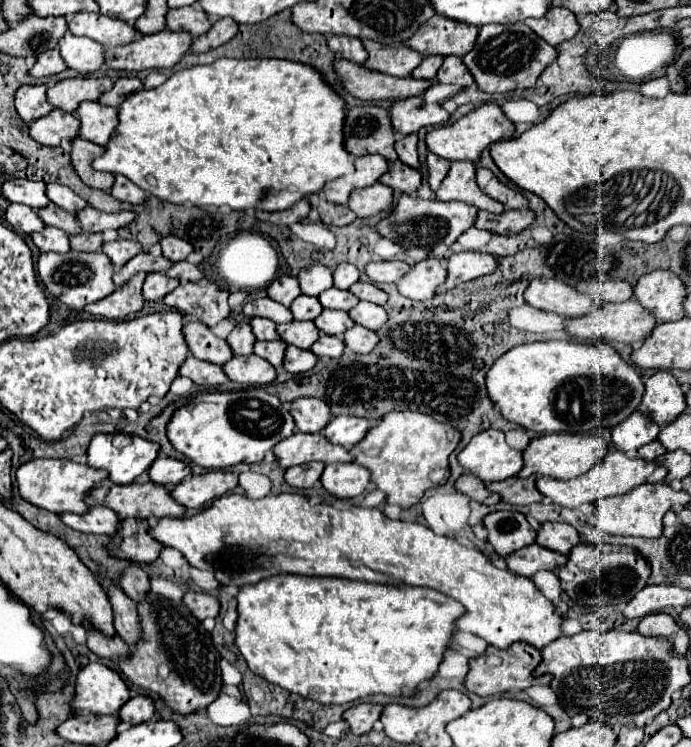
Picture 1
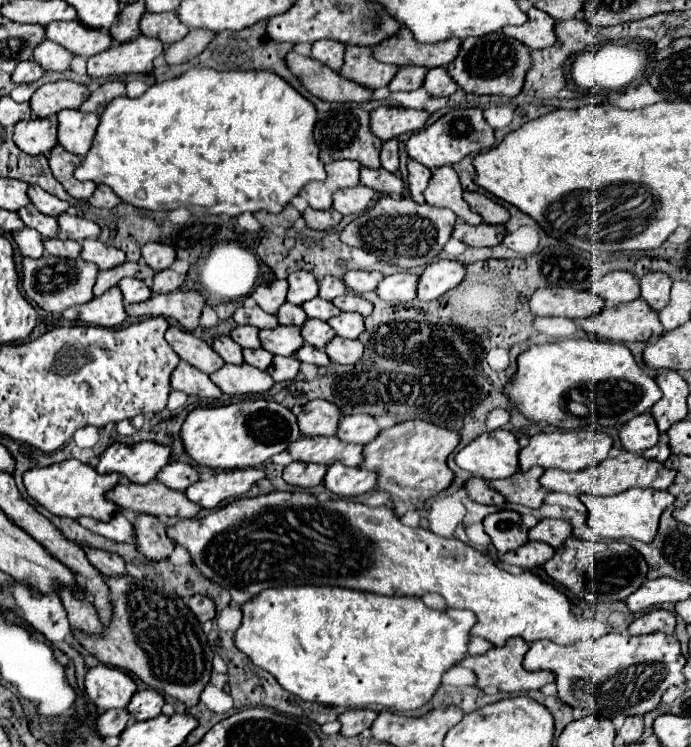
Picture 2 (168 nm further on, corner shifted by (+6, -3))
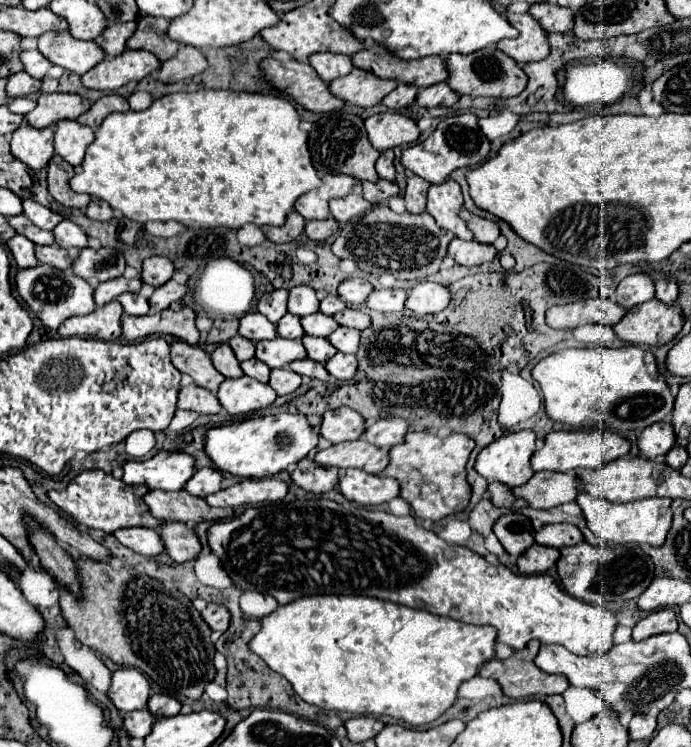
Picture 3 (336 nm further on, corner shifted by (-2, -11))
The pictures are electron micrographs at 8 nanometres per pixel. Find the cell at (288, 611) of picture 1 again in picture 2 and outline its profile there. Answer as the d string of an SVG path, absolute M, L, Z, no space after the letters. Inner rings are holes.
M279 586L279 588L267 588L259 596L253 596L249 602L241 606L243 610L243 622L239 630L235 632L235 646L247 654L247 658L261 670L267 670L277 678L277 682L291 694L297 694L301 700L307 702L319 702L319 704L333 704L333 706L367 706L367 704L381 704L385 708L395 708L399 712L415 710L423 706L437 686L441 684L441 676L445 670L455 666L463 656L467 654L467 640L469 630L475 624L475 614L471 610L433 610L423 604L421 598L413 596L379 596L371 592L361 590L349 590L339 586Z

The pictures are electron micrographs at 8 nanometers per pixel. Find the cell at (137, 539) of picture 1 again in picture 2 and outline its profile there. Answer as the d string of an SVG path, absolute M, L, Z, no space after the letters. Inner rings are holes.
M141 514L135 522L135 546L151 562L165 560L175 548L165 534L165 526L147 514Z

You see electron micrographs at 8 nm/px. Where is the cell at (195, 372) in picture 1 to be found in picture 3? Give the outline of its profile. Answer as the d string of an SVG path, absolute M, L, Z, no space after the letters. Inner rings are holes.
M191 384L179 390L177 408L193 410L197 414L217 414L221 410L221 404L213 392L201 390L197 384Z

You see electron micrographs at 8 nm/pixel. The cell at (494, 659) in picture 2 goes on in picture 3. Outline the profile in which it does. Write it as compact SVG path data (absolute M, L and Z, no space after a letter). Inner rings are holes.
M533 640L511 660L493 658L487 664L483 664L483 668L479 670L479 676L495 678L509 698L563 694L569 688L569 680L565 676L547 674L539 670L533 662L533 658L539 652L539 646L541 642ZM523 652L525 652L525 662L523 662Z

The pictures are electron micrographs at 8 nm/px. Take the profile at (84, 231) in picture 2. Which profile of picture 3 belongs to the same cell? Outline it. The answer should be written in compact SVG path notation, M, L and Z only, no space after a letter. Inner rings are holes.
M63 220L59 222L55 228L53 228L53 236L55 236L55 242L61 246L61 248L85 248L87 246L87 234L73 222L69 220Z

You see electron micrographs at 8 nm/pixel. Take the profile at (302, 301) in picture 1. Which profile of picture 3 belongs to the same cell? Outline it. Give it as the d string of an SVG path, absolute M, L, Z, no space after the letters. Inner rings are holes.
M285 314L279 322L277 322L277 334L281 338L303 338L303 328L297 316L293 314Z

